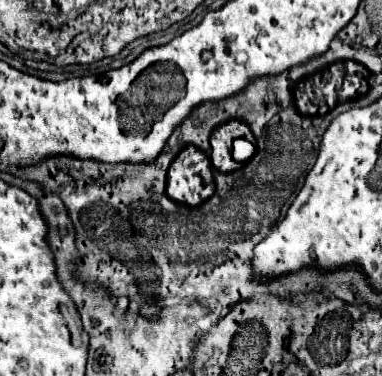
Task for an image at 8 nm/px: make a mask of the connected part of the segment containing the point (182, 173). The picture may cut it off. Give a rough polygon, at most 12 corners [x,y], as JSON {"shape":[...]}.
{"shape":[[184,149],[168,169],[166,193],[202,205],[216,191],[206,153]]}

